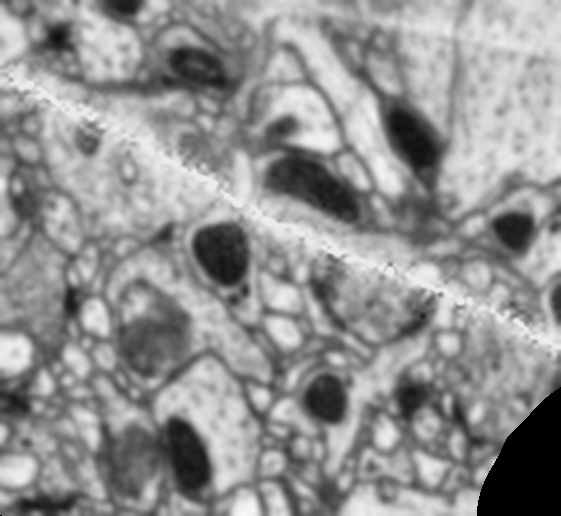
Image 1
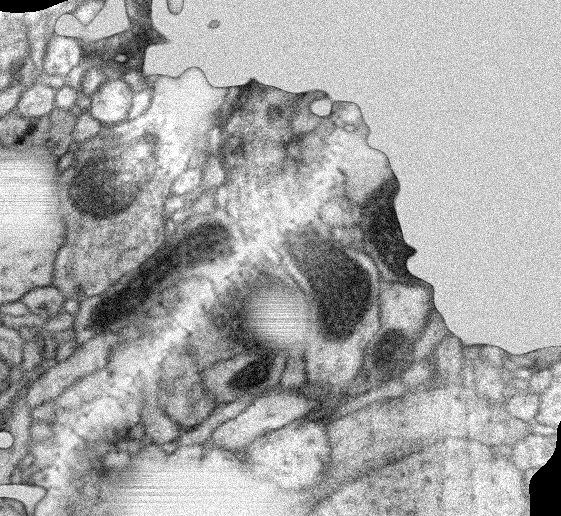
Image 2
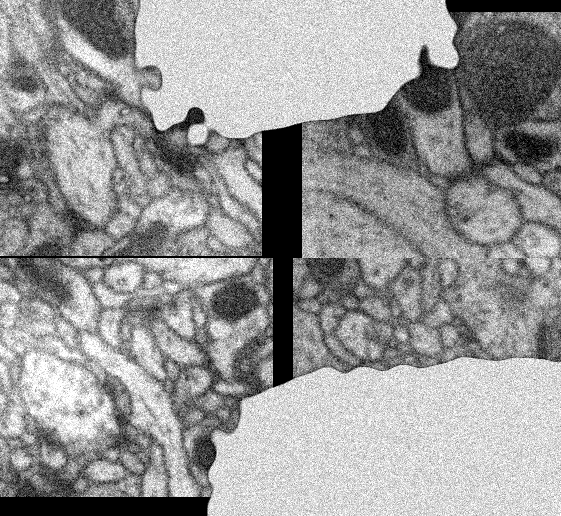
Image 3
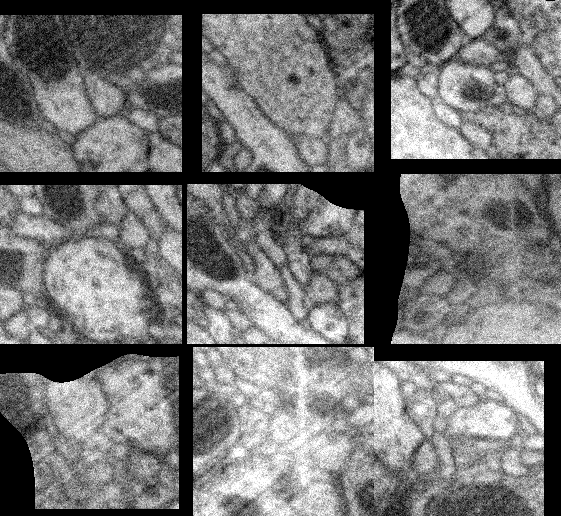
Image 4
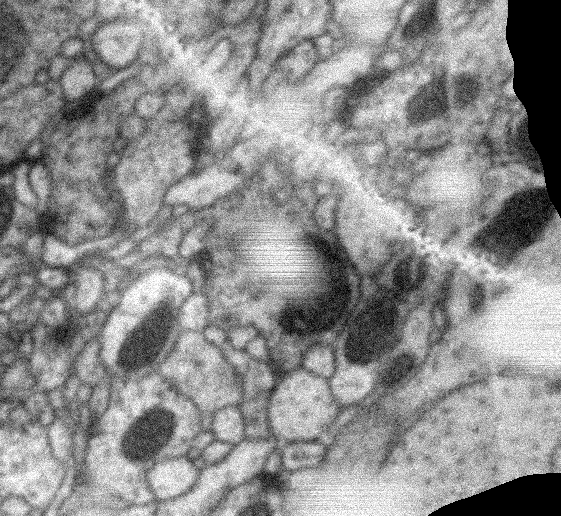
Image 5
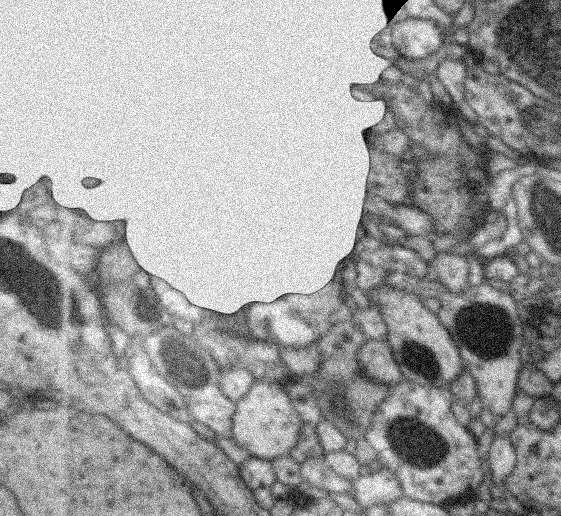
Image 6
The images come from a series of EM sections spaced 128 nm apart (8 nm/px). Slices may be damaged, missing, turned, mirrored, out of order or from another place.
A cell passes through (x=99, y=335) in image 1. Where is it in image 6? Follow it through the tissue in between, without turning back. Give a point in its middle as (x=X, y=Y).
(x=416, y=38)

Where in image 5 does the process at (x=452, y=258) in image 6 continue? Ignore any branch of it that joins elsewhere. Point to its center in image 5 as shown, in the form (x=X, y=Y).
(x=90, y=286)

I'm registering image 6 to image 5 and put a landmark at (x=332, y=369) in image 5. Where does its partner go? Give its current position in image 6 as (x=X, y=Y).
(x=225, y=387)

